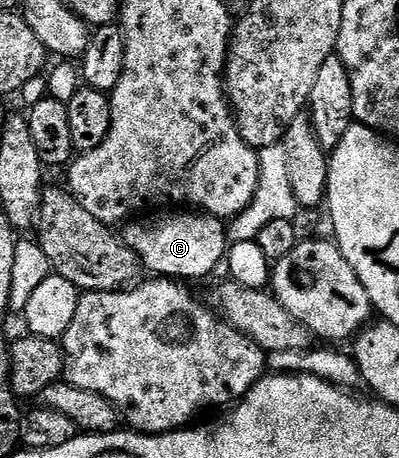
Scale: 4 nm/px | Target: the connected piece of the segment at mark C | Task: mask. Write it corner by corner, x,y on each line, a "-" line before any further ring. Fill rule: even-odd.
176,210
169,220
157,224
132,222
123,229
122,238
149,273
160,278
179,278
181,281
196,280
208,276
216,267
221,267
230,241
226,224
221,217
210,216
200,210
-
128,228
128,229
127,229
-
181,276
181,277
180,277

